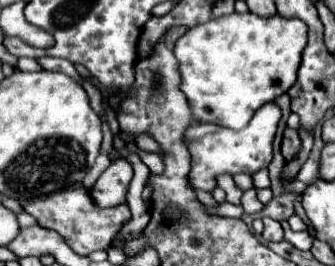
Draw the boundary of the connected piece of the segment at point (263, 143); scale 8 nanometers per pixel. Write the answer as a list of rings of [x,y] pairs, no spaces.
[[[265,103],[259,107],[259,111],[253,115],[251,123],[239,131],[231,131],[225,127],[215,127],[215,123],[197,123],[191,121],[191,125],[185,131],[185,143],[191,153],[191,171],[189,171],[189,181],[195,189],[201,191],[213,191],[217,187],[217,177],[219,175],[237,175],[237,173],[255,173],[259,169],[265,169],[271,159],[273,159],[273,139],[277,133],[277,125],[281,119],[281,109],[275,103]]]

